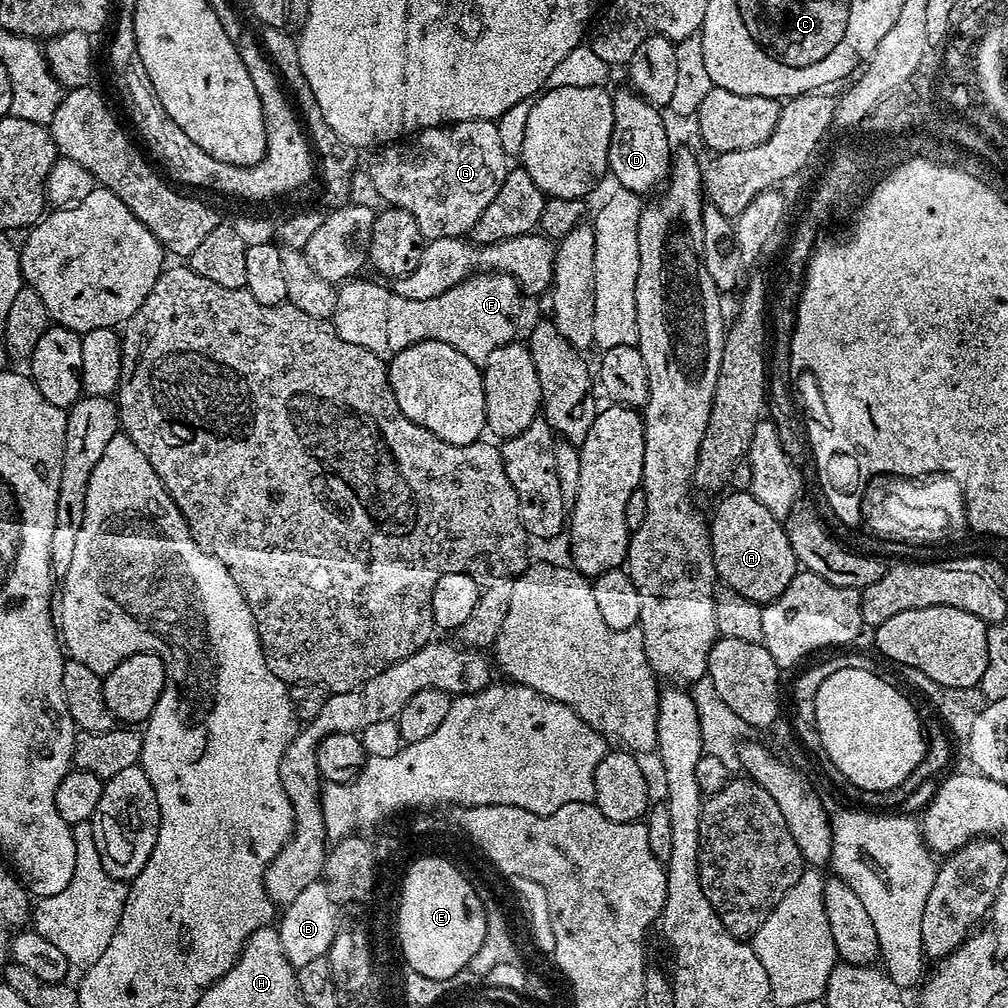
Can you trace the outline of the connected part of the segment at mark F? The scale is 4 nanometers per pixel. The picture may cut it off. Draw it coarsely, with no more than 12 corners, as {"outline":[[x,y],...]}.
{"outline":[[480,270],[438,298],[353,278],[331,322],[391,358],[437,340],[483,365],[513,343],[522,293]]}

